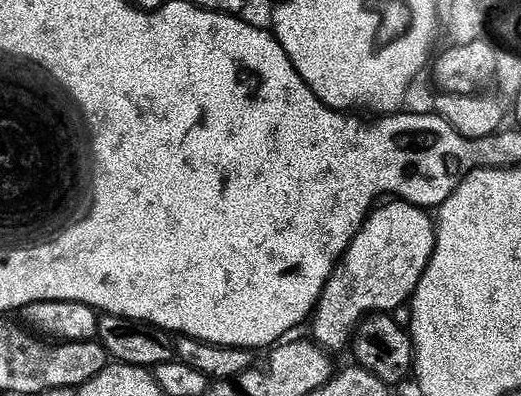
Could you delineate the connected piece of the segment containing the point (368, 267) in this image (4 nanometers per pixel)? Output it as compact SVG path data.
M389 200L378 205L365 219L361 230L351 240L345 255L341 257L333 274L327 280L325 291L321 293L321 299L317 301L317 309L311 318L312 341L326 352L341 350L344 346L346 349L357 327L366 318L374 314L389 314L395 308L406 305L417 291L419 280L435 252L436 239L437 227L428 209L412 206L410 202L400 200Z

